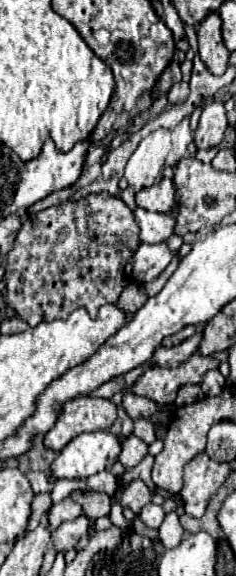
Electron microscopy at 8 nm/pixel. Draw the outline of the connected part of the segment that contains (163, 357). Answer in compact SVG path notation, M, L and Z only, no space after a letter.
M197 328L197 332L187 338L185 342L177 344L177 346L171 346L171 348L163 348L159 346L153 354L153 364L159 366L159 368L169 368L169 366L179 366L181 362L185 362L199 346L199 340L201 340L201 328Z

